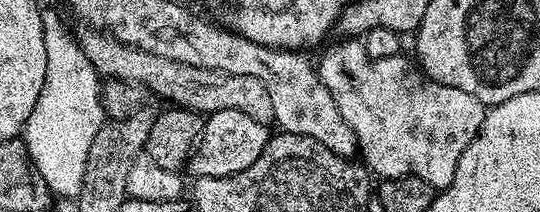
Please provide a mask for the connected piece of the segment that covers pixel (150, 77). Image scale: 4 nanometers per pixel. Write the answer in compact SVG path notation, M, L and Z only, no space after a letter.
M84 29L84 32L79 32L78 38L80 48L84 50L86 57L90 57L90 65L94 65L96 74L101 77L138 82L153 96L161 95L162 98L169 99L169 104L189 107L192 111L211 113L222 109L238 109L246 113L246 117L254 117L254 121L265 125L274 120L274 105L270 103L270 93L266 93L266 85L262 85L258 77L227 75L221 71L175 63L166 57L158 57L154 53L146 53L137 47L119 43L107 31L99 29Z

